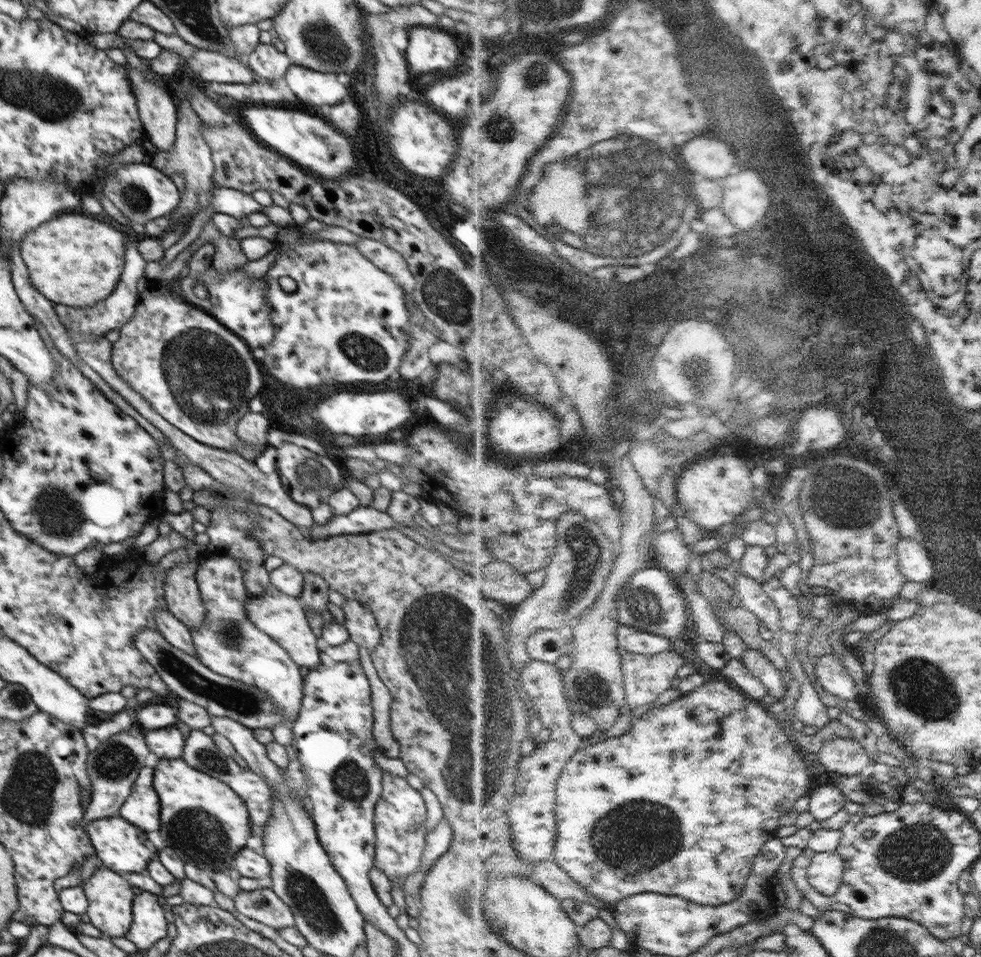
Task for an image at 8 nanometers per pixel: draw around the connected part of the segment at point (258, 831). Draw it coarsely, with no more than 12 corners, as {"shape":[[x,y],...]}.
{"shape":[[190,732],[181,758],[244,800],[251,836],[262,840],[274,789],[222,754],[211,736]]}

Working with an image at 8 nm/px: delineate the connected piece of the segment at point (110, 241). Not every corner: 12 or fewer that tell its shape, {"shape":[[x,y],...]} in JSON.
{"shape":[[74,214],[20,244],[32,284],[55,304],[108,298],[124,234]]}

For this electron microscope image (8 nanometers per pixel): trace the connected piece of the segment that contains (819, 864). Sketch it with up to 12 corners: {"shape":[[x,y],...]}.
{"shape":[[817,853],[809,867],[811,888],[838,894],[845,860]]}

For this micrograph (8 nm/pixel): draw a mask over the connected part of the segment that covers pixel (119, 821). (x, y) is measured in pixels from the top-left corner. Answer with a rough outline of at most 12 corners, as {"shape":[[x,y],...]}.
{"shape":[[119,816],[88,824],[103,866],[144,872],[158,850]]}

